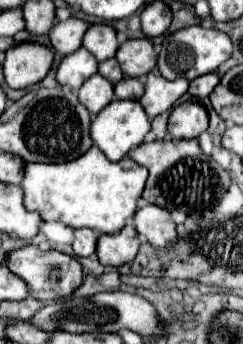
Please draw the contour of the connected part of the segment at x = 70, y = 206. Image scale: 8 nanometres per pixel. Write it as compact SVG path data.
M91 147L85 155L81 155L75 161L67 163L27 163L25 165L25 179L23 179L23 191L25 191L25 207L29 211L39 211L45 221L61 221L73 229L77 227L89 227L97 231L99 235L113 235L119 233L129 219L133 219L137 211L137 201L145 189L149 171L145 167L139 167L135 161L121 159L117 163L109 161L105 153L99 147Z

